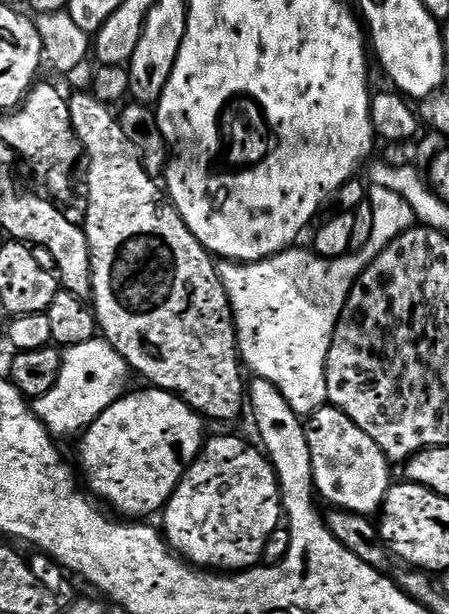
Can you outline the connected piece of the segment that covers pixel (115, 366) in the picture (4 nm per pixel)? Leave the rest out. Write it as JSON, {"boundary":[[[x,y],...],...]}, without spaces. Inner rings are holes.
{"boundary":[[[102,339],[68,345],[62,354],[61,375],[57,375],[57,383],[53,383],[53,388],[45,391],[45,395],[34,398],[33,408],[44,427],[56,438],[75,439],[95,422],[101,411],[113,407],[113,403],[128,392],[129,366],[124,357]]]}

